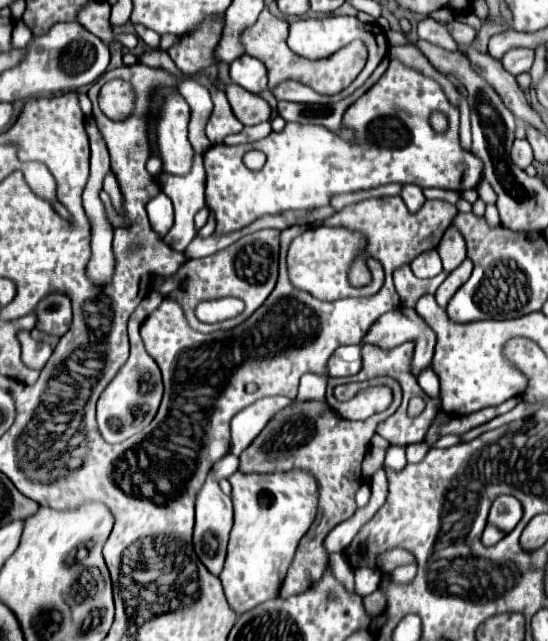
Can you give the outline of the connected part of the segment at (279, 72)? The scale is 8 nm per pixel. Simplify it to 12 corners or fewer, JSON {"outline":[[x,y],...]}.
{"outline":[[263,9],[241,33],[265,63],[269,89],[285,79],[323,95],[343,91],[365,67],[359,39],[327,59],[287,47],[289,23]]}

